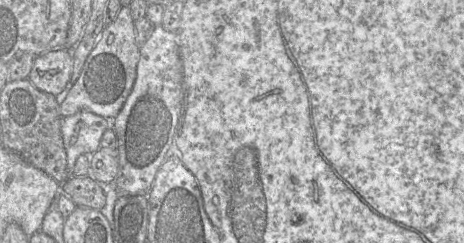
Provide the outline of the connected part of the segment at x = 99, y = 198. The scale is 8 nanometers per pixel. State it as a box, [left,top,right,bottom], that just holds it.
[61,176,107,210]

